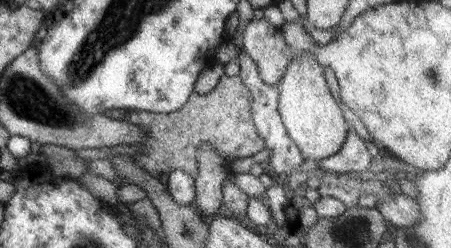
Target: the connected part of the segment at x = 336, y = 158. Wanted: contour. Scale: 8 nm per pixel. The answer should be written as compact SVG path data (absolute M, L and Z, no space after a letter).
M350 127L346 136L346 141L342 149L336 155L321 159L317 165L317 169L323 171L332 171L332 173L358 173L370 167L375 156L371 155L366 143L356 132Z

